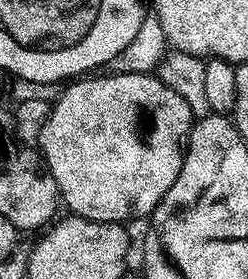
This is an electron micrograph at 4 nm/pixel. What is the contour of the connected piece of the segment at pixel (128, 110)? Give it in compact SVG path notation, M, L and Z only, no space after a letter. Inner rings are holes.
M105 73L105 78L92 78L96 76L84 76L79 80L72 80L60 94L60 99L54 102L50 116L40 133L38 143L39 153L42 155L48 173L54 176L59 197L69 206L73 215L81 218L89 218L95 222L118 222L127 223L127 218L140 218L151 215L156 205L170 192L170 184L178 180L178 172L184 163L184 147L188 145L188 133L192 131L194 121L194 108L186 102L173 88L168 87L155 73L141 74L112 74Z

